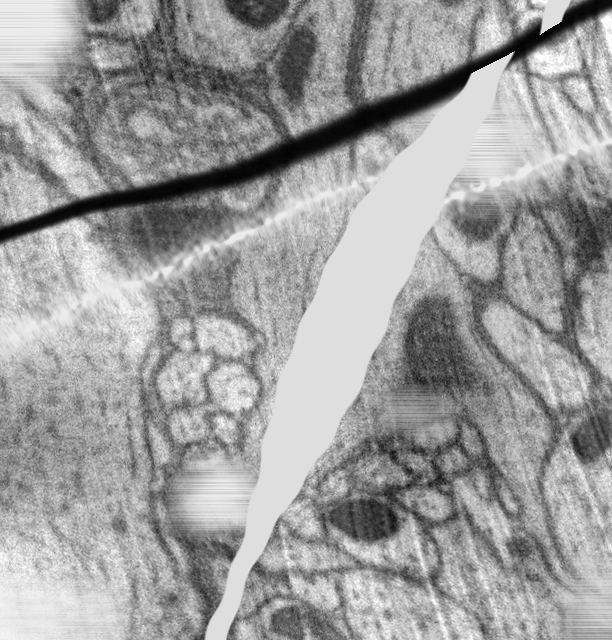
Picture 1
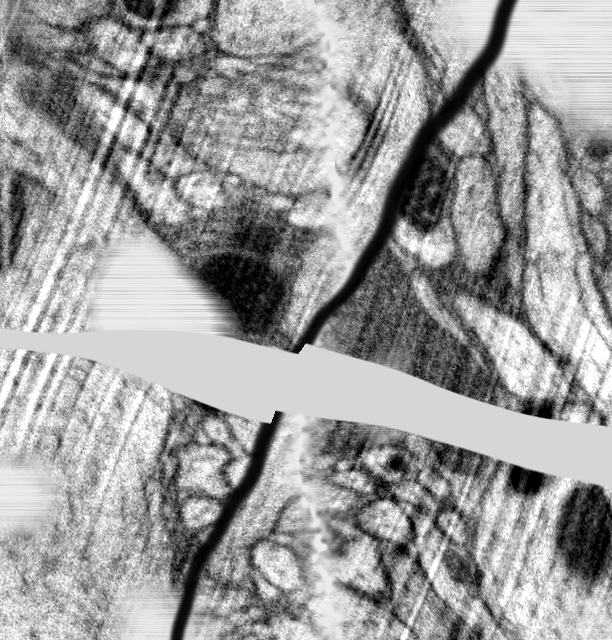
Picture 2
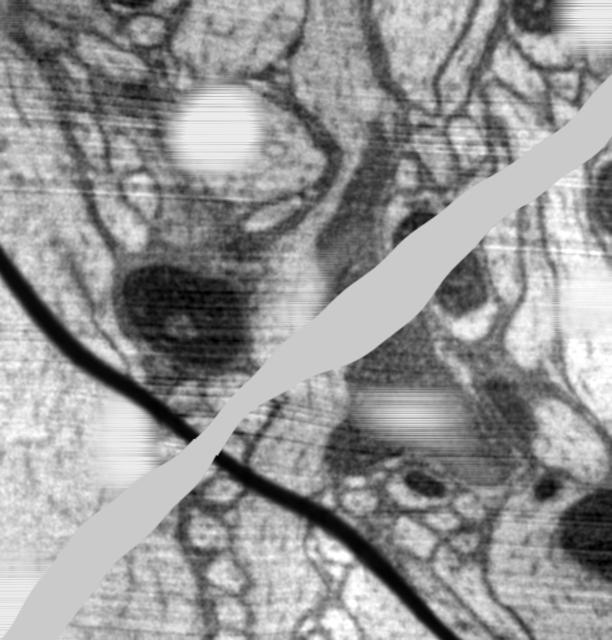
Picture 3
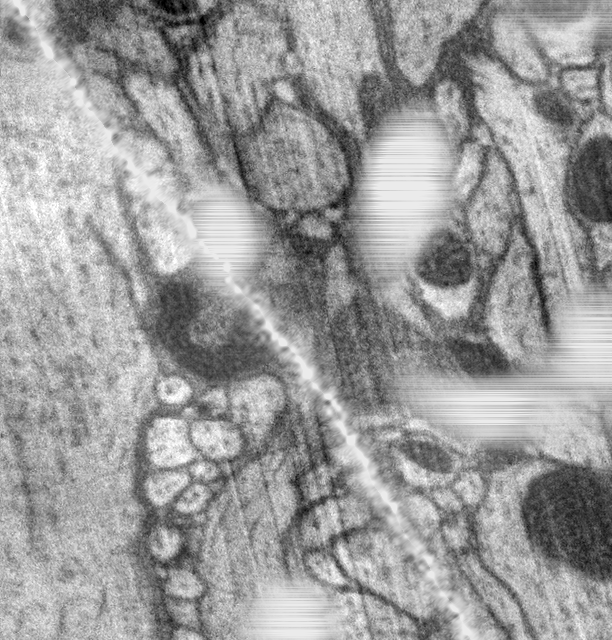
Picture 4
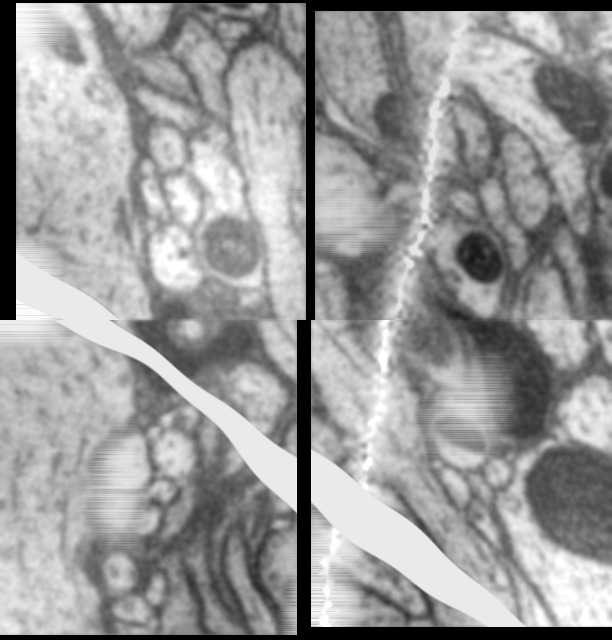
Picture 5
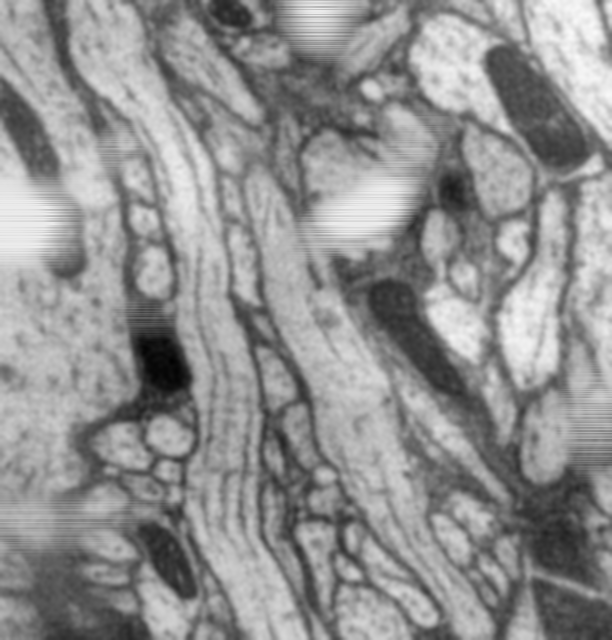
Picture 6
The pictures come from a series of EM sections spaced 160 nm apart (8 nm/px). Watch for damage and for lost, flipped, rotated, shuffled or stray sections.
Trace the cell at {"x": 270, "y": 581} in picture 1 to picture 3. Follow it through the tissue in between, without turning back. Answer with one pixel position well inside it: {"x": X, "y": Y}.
{"x": 230, "y": 612}

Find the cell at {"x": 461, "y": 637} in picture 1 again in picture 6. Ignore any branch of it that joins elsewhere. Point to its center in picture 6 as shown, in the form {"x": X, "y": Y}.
{"x": 368, "y": 623}

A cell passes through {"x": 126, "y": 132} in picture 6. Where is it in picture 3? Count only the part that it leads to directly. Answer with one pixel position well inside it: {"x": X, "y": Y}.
{"x": 125, "y": 157}

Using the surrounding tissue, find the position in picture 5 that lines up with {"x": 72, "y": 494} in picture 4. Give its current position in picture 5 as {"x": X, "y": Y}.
{"x": 40, "y": 513}

